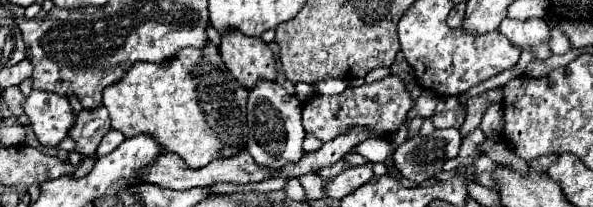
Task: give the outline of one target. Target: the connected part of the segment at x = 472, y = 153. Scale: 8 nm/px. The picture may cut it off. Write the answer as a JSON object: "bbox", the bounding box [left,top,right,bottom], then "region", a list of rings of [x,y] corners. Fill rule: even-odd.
{"bbox":[443,127,485,171],"region":[[[475,127],[465,139],[463,139],[463,145],[460,147],[459,154],[456,158],[449,161],[445,161],[443,165],[444,171],[452,171],[457,168],[458,165],[467,165],[467,163],[473,163],[481,153],[477,151],[477,145],[483,143],[485,135],[481,131],[481,127]]]}

